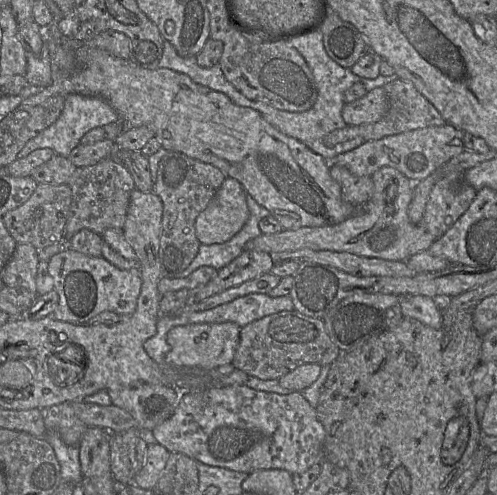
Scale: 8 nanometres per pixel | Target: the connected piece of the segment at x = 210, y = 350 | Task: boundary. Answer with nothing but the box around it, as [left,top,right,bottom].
[167,322,241,371]

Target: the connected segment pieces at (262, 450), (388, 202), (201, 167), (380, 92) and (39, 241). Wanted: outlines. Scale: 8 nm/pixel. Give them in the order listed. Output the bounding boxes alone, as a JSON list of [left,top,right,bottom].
[[152,385,325,474],[246,166,436,261],[153,151,225,278],[342,88,389,126],[2,183,72,250]]

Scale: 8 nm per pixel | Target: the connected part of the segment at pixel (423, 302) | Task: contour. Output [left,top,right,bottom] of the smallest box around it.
[400,295,442,329]

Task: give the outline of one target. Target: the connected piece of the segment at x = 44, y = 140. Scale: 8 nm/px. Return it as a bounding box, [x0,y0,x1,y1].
[17,93,117,157]

